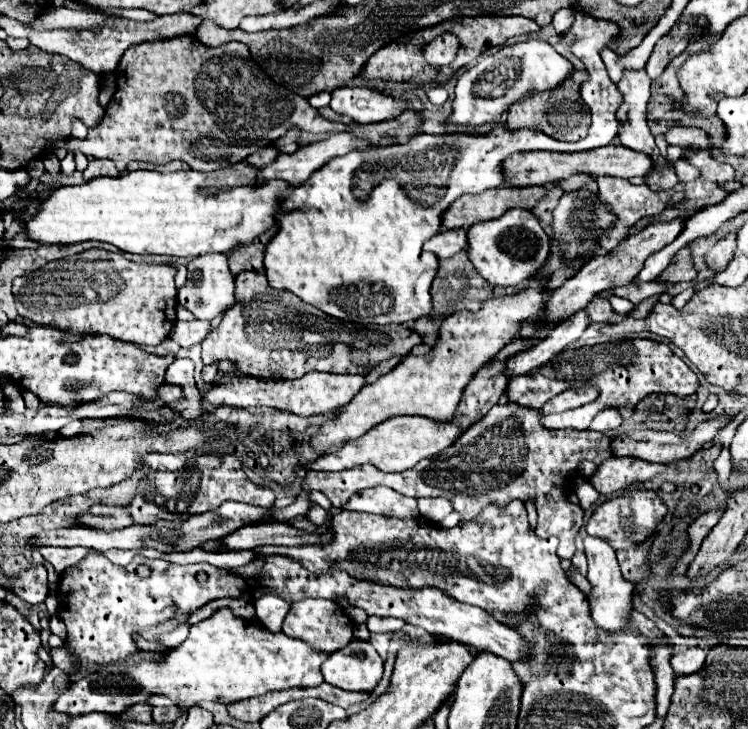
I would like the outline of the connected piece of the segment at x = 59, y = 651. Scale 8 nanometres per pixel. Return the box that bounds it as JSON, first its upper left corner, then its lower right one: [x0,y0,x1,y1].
[51,648,69,672]

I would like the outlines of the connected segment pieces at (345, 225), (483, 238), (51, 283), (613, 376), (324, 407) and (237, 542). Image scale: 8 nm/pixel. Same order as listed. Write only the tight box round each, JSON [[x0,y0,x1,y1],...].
[[265,12,621,324],[467,210,549,286],[13,254,175,346],[507,340,699,430],[203,372,365,416],[199,522,331,552]]

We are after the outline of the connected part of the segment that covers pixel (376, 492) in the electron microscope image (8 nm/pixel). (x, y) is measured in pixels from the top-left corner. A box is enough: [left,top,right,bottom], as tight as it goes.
[343,486,419,518]

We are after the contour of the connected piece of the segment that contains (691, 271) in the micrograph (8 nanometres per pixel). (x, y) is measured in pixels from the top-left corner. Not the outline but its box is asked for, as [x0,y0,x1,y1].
[659,248,695,284]

